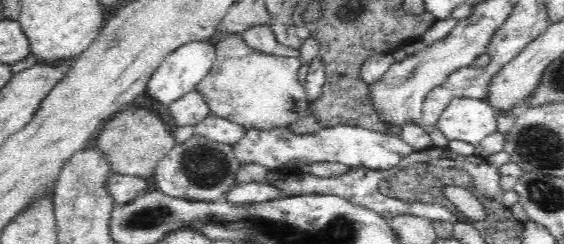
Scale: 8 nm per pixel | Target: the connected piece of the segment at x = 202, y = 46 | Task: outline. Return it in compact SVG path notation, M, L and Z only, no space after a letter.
M201 40L201 42L191 42L177 48L171 52L165 60L152 72L151 78L147 81L144 88L147 98L157 102L161 108L169 108L175 100L179 100L196 90L198 83L202 78L209 74L213 61L215 60L216 47L210 45L210 41Z

